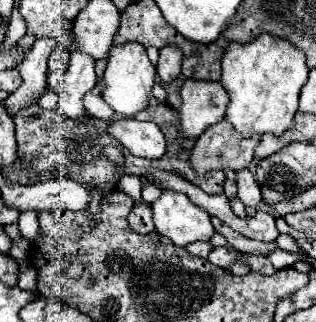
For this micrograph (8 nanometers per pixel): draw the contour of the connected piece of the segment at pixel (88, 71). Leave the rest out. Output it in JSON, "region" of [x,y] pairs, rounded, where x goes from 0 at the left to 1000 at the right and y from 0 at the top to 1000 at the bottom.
{"region":[[[228,161],[222,211],[203,267],[190,280],[190,317],[184,317],[196,348],[234,373],[259,373],[272,354],[259,304],[304,267],[304,255],[310,242],[297,224],[297,186],[285,186],[285,174],[259,174],[253,161]]]}

